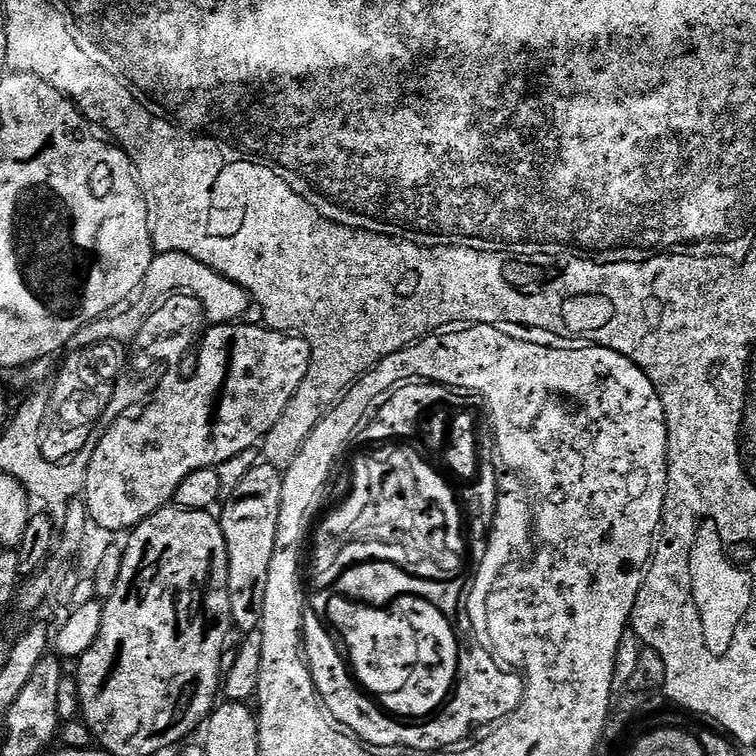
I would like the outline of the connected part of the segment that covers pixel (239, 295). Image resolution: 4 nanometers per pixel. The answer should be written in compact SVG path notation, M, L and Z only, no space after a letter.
M162 252L153 255L150 266L146 270L143 284L138 294L124 301L119 308L113 308L104 316L99 316L94 322L82 326L78 334L74 334L70 348L73 353L83 352L85 348L111 340L121 346L136 339L140 328L144 324L146 310L151 309L157 302L165 299L169 294L183 294L192 296L204 307L204 314L209 325L230 324L241 319L240 316L250 308L250 297L245 288L230 282L222 274L210 270L198 258L190 258L190 254L181 252Z

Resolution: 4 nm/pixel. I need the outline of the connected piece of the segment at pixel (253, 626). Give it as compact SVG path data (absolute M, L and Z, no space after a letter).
M260 462L257 468L250 469L237 482L232 497L223 501L218 512L220 529L224 535L224 551L228 553L227 615L232 616L240 634L257 631L262 622L262 606L266 602L266 577L270 574L270 558L274 558L274 542L278 534L278 510L283 481L281 469Z

